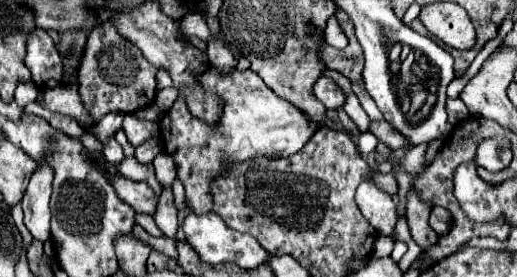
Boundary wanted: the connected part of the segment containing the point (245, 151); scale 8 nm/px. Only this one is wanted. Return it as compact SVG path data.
M210 66L208 72L200 76L200 84L204 84L206 92L214 92L224 100L224 114L220 122L216 126L208 126L202 120L196 120L180 96L178 102L164 114L160 124L164 150L176 162L178 178L186 188L188 206L196 214L208 212L208 200L212 200L212 196L208 196L208 188L212 176L220 172L226 162L244 162L246 158L258 154L268 158L294 156L320 128L320 124L314 124L294 104L278 98L252 70L236 70L232 80L224 80L224 76L216 76Z

